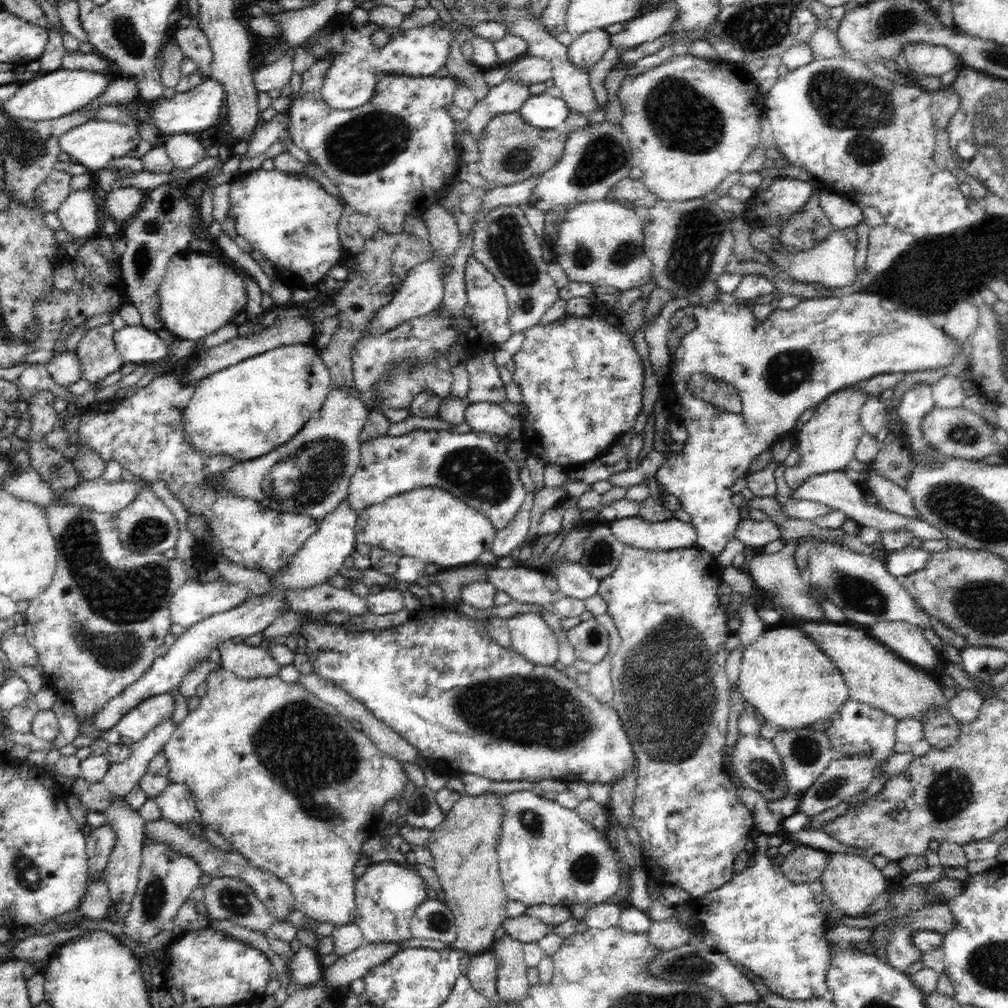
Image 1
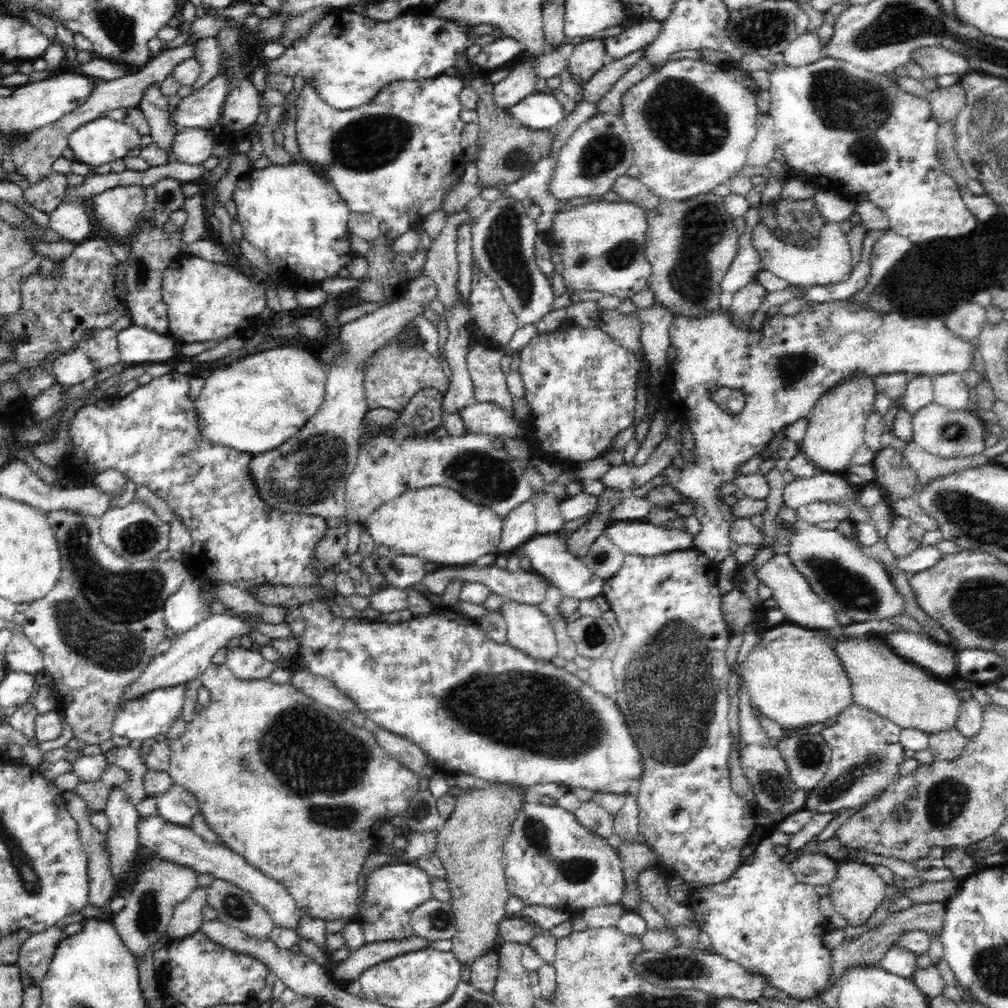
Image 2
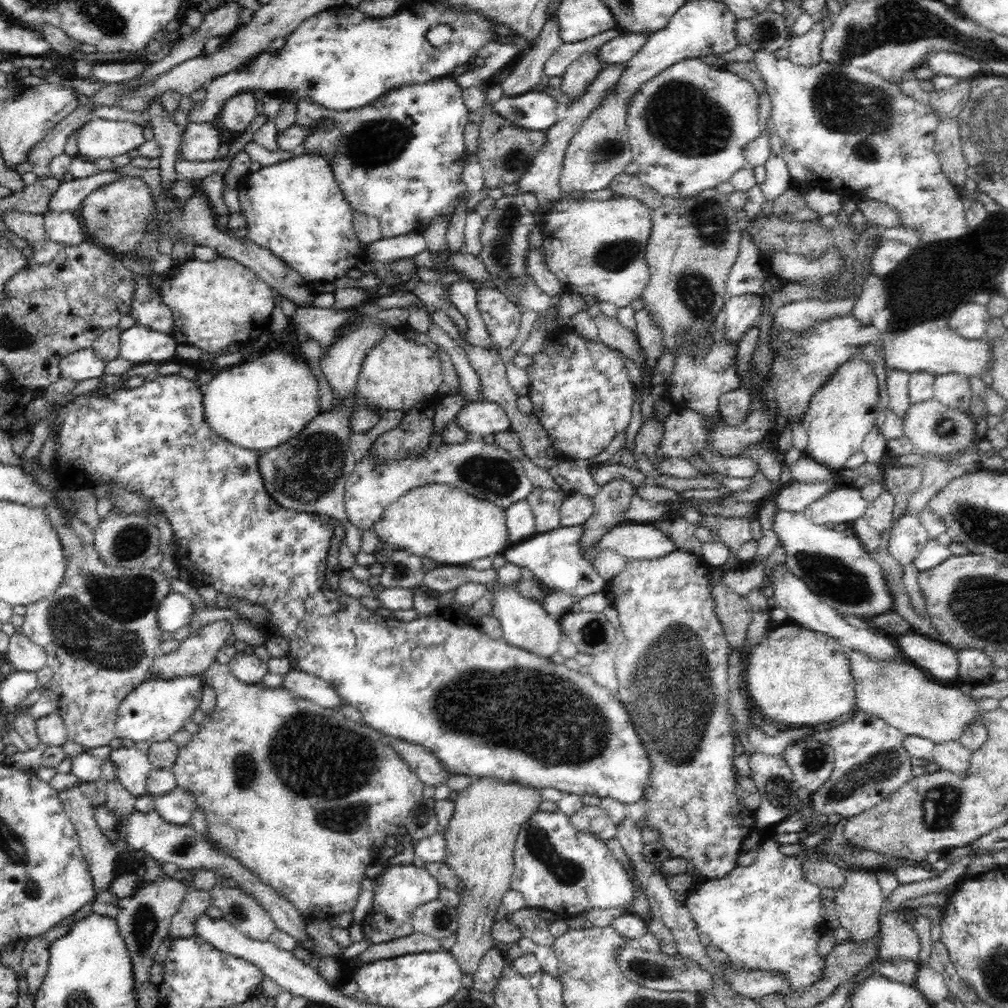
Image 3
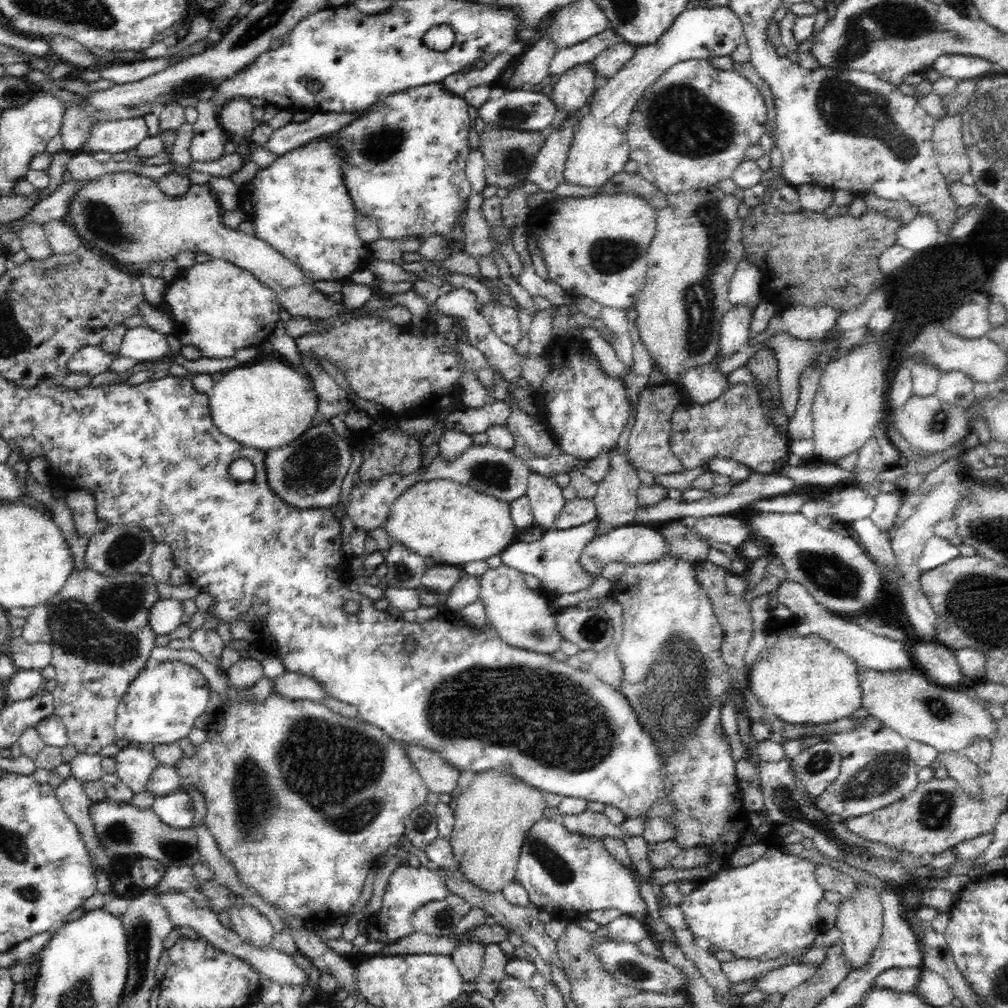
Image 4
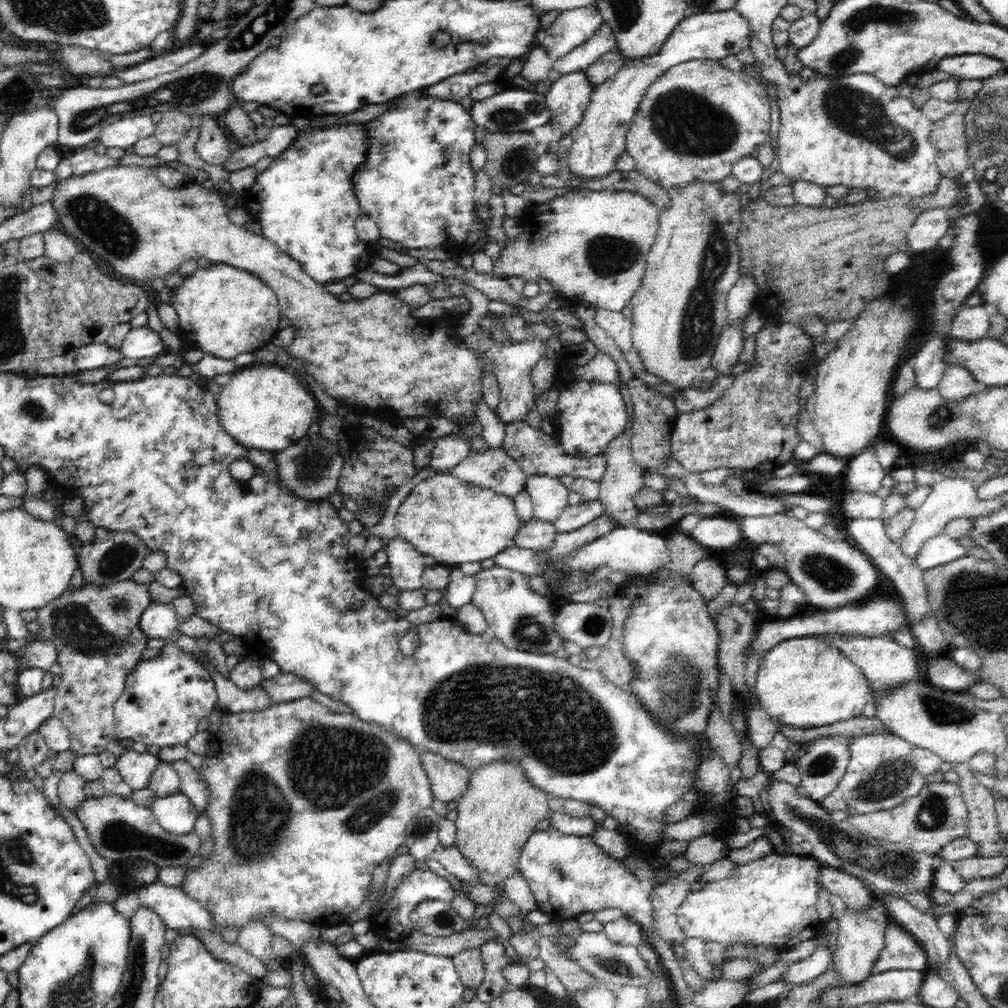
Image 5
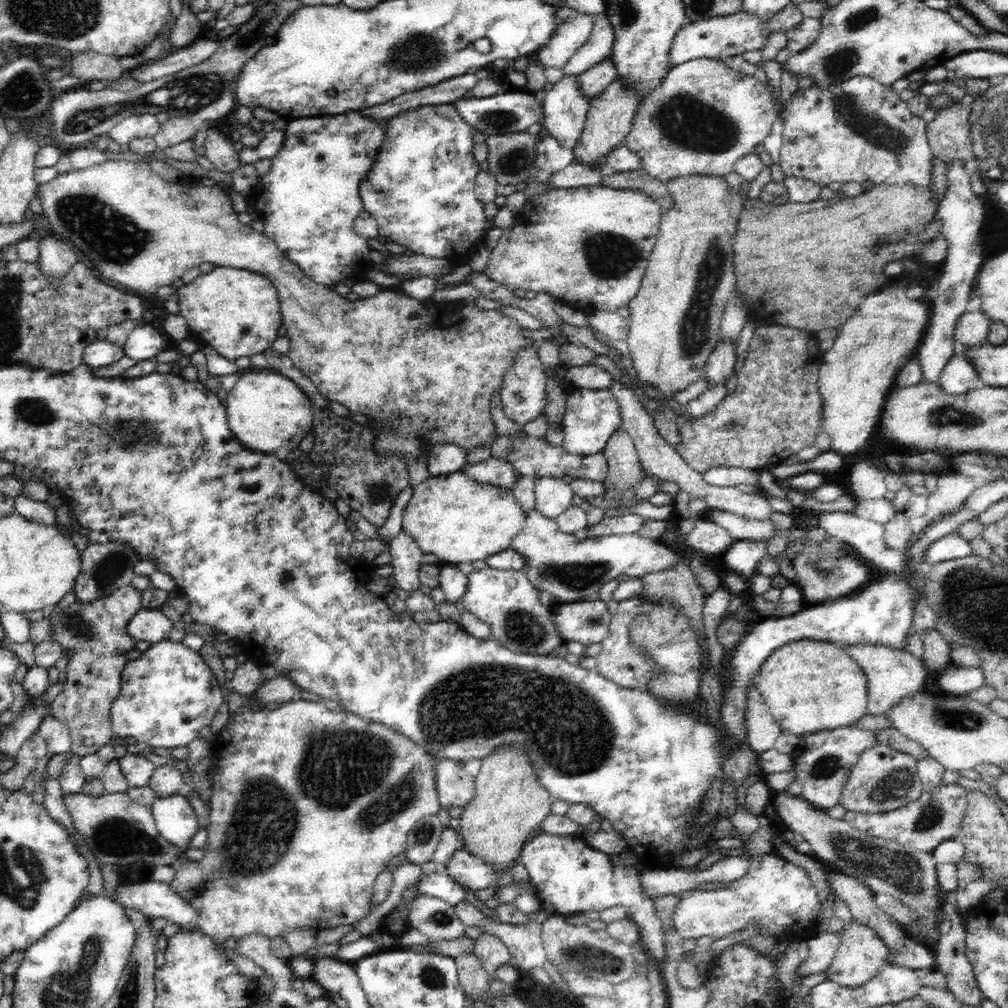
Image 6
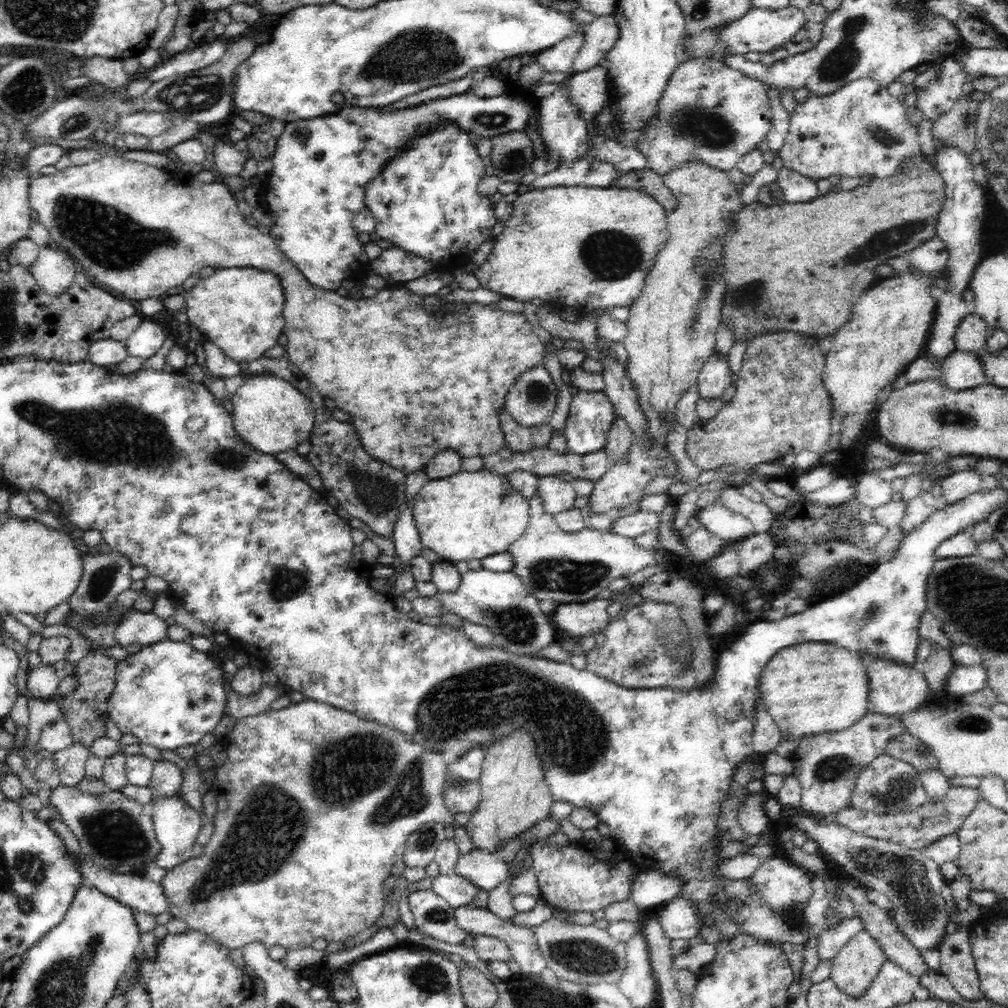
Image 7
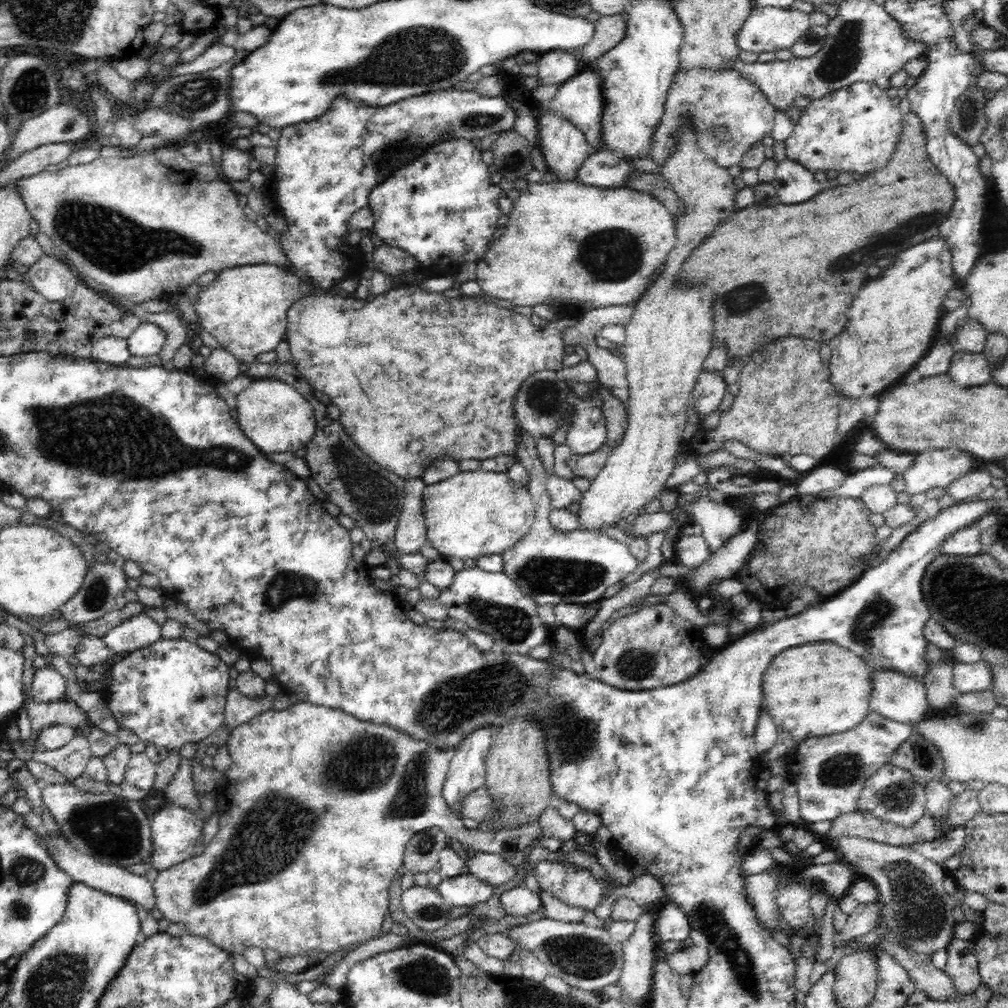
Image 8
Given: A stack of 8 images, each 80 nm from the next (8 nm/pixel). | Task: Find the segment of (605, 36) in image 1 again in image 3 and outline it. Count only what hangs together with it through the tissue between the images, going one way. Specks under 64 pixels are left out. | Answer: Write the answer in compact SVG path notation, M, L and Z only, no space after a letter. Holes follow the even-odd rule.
M584 52L583 56L578 58L576 63L570 64L562 75L560 90L571 101L580 98L604 66L606 65L602 61L598 61L596 52Z

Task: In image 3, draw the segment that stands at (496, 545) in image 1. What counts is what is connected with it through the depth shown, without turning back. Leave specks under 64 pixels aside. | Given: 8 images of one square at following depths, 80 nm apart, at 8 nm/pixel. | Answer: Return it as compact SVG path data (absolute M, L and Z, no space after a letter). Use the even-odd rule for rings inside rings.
M527 499L510 505L505 513L509 545L524 542L537 534L535 516Z

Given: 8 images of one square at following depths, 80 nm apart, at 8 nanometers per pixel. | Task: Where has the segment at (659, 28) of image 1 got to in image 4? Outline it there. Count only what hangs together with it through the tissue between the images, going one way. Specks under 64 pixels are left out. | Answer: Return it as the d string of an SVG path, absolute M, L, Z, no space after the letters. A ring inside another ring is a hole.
M622 41L608 46L604 52L601 52L592 63L592 69L595 70L599 81L610 78L622 69L626 62L634 56L636 48L634 44Z

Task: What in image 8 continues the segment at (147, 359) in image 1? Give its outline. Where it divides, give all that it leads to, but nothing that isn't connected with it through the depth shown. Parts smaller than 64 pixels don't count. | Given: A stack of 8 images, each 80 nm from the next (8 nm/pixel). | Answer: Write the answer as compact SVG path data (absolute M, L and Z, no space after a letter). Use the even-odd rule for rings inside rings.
M144 322L134 330L127 342L132 356L152 357L158 355L166 340L166 332L161 327Z

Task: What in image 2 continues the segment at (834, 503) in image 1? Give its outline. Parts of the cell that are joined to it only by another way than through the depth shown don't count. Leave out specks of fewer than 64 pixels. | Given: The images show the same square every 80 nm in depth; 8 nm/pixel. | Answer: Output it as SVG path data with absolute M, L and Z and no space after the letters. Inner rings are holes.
M820 472L810 478L794 479L783 490L783 504L796 510L810 503L844 503L850 511L850 521L869 522L869 508L859 499L859 487L846 477L846 473Z

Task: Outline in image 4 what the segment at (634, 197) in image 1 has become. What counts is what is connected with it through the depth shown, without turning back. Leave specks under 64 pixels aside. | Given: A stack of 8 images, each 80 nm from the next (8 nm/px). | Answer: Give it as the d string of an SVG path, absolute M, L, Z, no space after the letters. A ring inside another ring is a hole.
M624 170L617 172L601 187L598 187L598 190L600 193L611 195L618 193L637 195L649 202L655 209L665 207L668 204L667 194L636 172L629 173Z

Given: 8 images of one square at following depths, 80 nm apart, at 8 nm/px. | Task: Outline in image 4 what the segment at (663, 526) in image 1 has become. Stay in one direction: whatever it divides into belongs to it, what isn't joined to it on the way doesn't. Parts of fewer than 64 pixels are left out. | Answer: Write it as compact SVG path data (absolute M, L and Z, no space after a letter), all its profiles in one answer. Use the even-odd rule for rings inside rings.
M636 524L630 526L620 526L602 534L598 538L594 538L581 552L579 556L579 563L582 570L593 574L593 576L600 576L604 566L608 562L621 562L625 566L630 564L652 564L658 562L668 554L668 546L666 539L661 534L658 526L649 524Z

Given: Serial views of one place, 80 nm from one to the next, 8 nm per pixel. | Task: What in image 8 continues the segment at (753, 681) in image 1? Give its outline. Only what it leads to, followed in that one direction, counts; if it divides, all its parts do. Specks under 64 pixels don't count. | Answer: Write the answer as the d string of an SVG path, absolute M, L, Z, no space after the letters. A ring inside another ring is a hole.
M809 642L800 646L784 650L777 654L770 662L762 680L763 704L762 707L772 714L772 718L778 727L778 740L771 750L759 756L761 767L785 757L789 751L806 738L827 736L846 732L866 718L869 713L869 700L872 694L872 668L871 666L852 654L850 650L840 648L831 642Z

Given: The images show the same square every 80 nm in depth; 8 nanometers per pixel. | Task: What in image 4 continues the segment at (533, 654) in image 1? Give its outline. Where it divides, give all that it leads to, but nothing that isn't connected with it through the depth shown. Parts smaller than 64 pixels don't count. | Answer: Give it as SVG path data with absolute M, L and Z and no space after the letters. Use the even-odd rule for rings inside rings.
M502 563L479 576L479 599L485 606L485 617L492 630L508 645L543 655L560 650L562 635L557 629L557 613L539 590L526 587L524 573Z

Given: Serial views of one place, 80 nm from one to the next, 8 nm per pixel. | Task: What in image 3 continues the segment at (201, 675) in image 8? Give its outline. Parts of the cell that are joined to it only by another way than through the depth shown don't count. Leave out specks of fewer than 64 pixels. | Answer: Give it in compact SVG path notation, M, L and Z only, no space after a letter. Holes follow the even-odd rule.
M180 675L171 679L143 679L124 697L117 710L115 738L134 743L170 740L178 730L184 730L186 720L198 710L205 682L200 675Z

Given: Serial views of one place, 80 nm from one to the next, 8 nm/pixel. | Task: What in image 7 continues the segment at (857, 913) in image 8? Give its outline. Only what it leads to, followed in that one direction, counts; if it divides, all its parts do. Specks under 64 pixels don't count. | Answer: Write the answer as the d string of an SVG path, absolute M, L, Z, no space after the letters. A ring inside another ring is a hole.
M856 914L851 919L843 919L833 928L824 929L817 939L819 960L831 961L838 951L848 944L848 940L862 930L865 930L864 923L860 915Z

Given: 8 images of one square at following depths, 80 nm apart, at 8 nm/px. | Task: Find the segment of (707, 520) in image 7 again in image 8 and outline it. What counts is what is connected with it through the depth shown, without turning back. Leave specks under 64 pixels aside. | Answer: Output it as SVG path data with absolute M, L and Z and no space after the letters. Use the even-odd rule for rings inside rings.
M708 495L700 496L693 502L691 514L692 523L702 526L704 541L706 541L707 546L709 546L709 556L706 558L706 562L708 562L710 556L721 546L724 546L730 538L742 532L748 525L748 520L738 514L732 505L728 504L728 502L721 503L710 500Z

